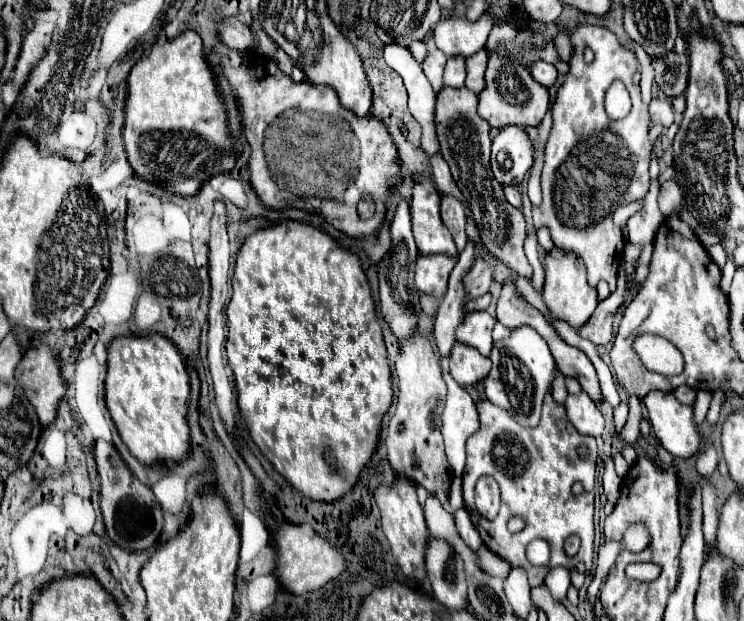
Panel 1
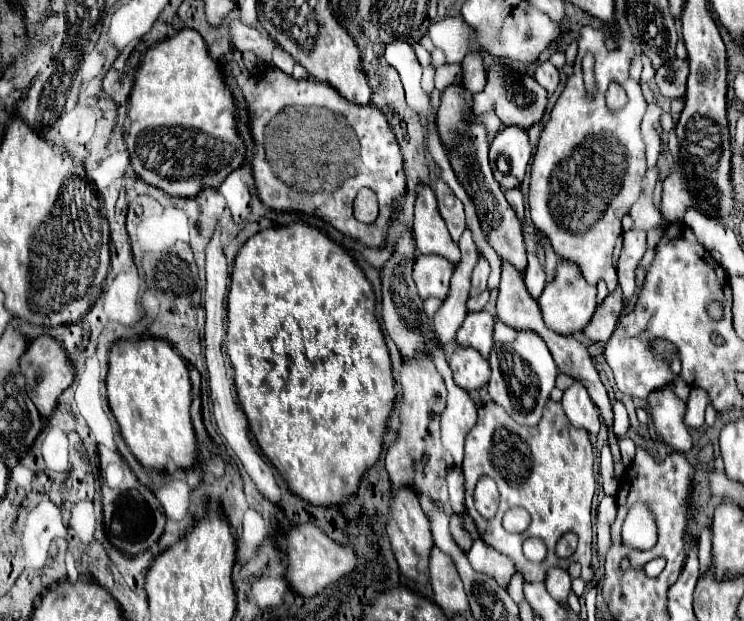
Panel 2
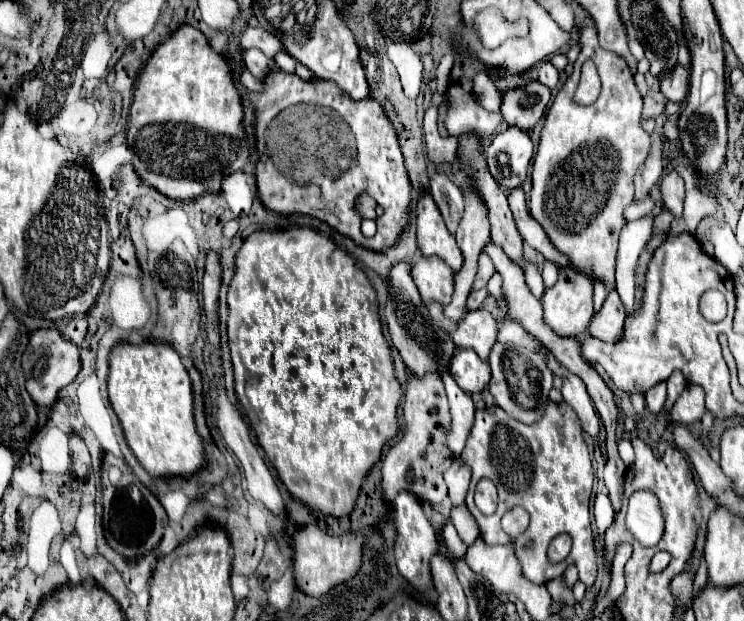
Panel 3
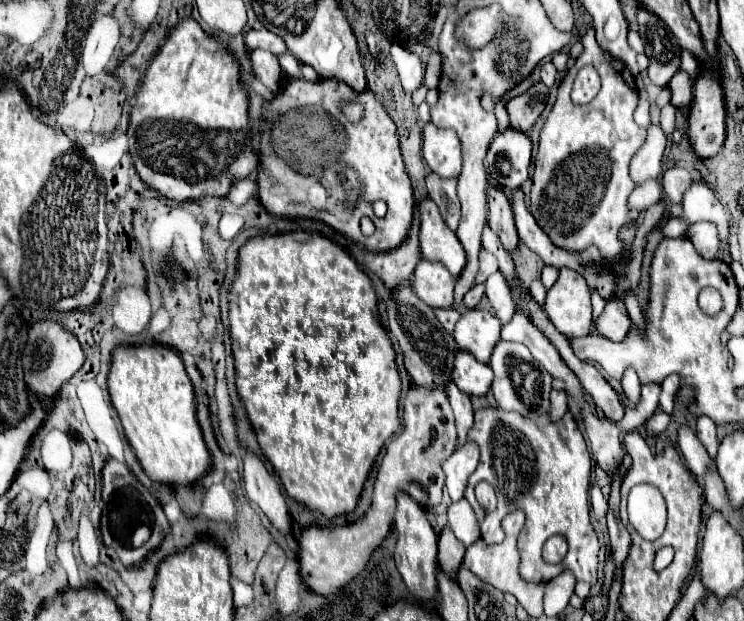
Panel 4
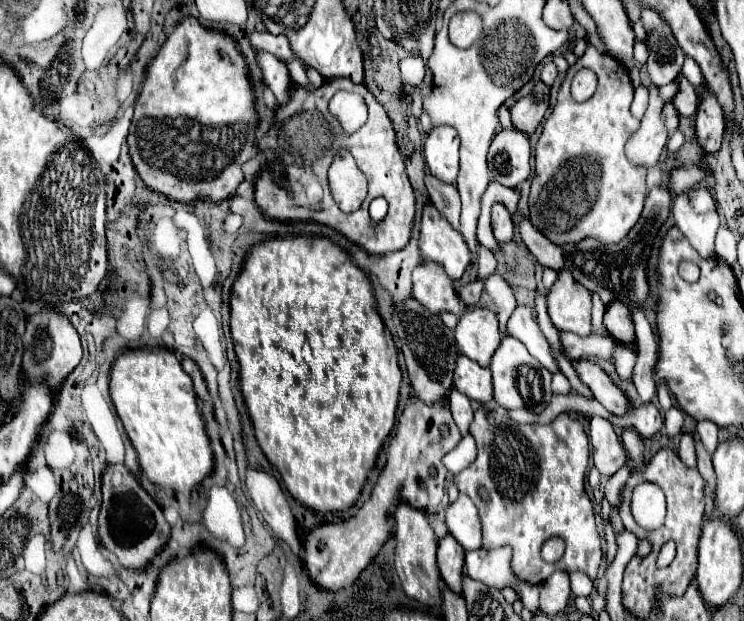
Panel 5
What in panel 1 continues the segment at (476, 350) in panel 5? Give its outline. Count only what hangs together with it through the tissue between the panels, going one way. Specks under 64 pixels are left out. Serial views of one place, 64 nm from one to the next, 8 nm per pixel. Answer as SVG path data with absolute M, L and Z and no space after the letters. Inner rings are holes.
M468 312L464 318L464 324L456 328L456 338L462 344L474 346L484 356L492 350L492 328L496 324L496 318L492 318L488 312Z

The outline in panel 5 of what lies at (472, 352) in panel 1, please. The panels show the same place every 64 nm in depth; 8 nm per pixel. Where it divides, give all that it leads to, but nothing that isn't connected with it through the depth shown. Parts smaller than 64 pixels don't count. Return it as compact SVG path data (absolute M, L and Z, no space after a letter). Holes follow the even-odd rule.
M460 356L460 360L456 360L454 388L480 404L488 404L494 398L490 370L482 368L466 356Z

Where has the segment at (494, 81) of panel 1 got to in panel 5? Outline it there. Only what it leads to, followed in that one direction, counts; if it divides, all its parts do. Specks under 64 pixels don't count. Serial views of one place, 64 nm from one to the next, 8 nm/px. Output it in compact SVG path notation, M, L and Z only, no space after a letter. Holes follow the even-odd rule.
M536 82L534 90L528 96L524 96L522 100L518 100L510 110L514 126L520 132L532 134L544 118L548 100L550 100L550 88L544 82Z

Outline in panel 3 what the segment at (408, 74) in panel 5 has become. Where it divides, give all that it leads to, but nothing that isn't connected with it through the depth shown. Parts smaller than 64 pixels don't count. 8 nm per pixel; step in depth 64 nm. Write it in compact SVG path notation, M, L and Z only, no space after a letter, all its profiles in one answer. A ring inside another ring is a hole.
M394 42L386 46L386 52L392 64L398 68L406 96L416 100L420 96L420 78L424 72L420 56L412 50L410 44L394 44Z

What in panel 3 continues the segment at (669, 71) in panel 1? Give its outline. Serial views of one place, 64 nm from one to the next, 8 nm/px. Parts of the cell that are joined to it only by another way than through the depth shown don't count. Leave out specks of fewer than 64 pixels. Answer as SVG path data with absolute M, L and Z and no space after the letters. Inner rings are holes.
M678 64L672 72L668 72L668 76L664 76L664 80L660 80L660 88L670 102L680 104L688 96L688 82L690 82L690 72Z

